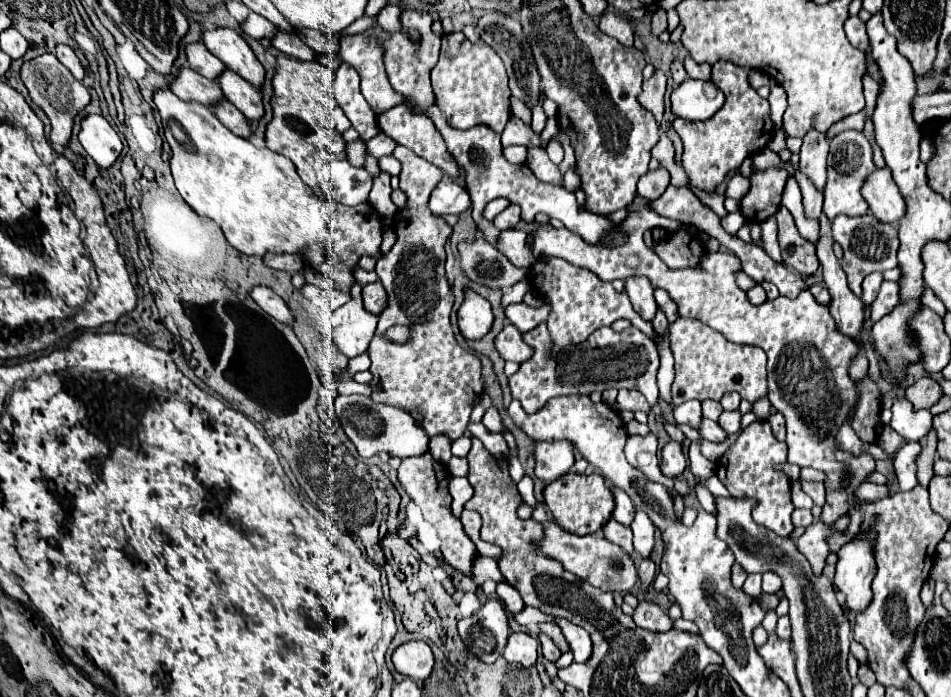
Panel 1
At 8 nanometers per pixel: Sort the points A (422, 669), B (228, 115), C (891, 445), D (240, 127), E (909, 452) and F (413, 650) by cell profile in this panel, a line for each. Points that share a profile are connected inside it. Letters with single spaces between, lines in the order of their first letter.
A F
B D
C
E

